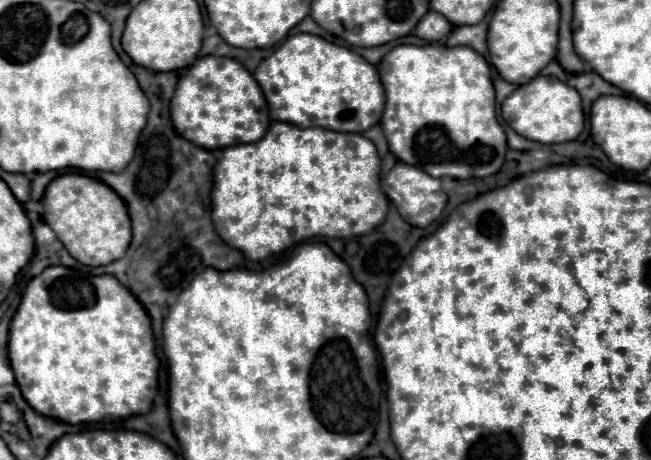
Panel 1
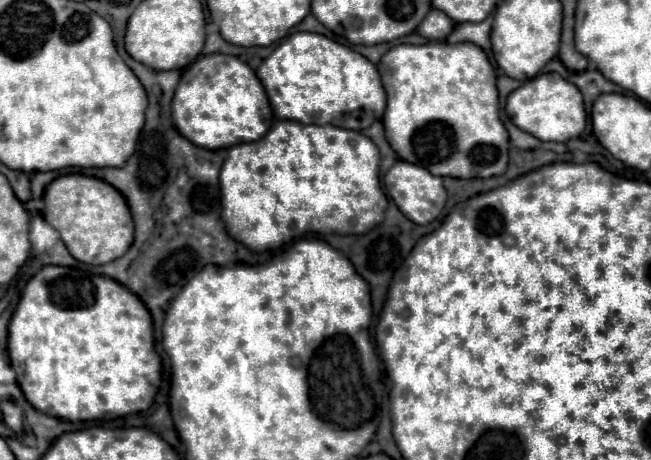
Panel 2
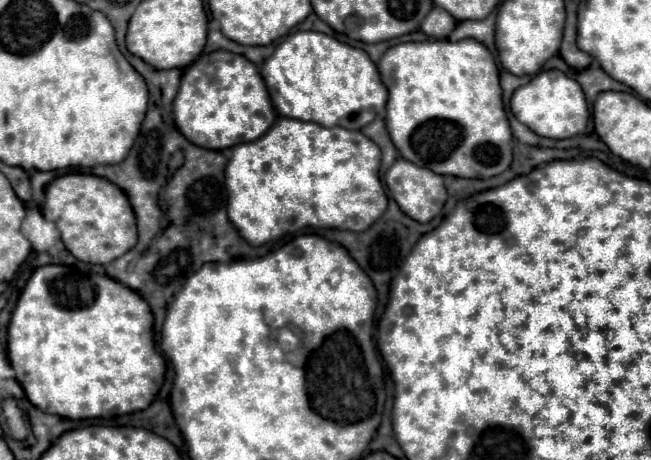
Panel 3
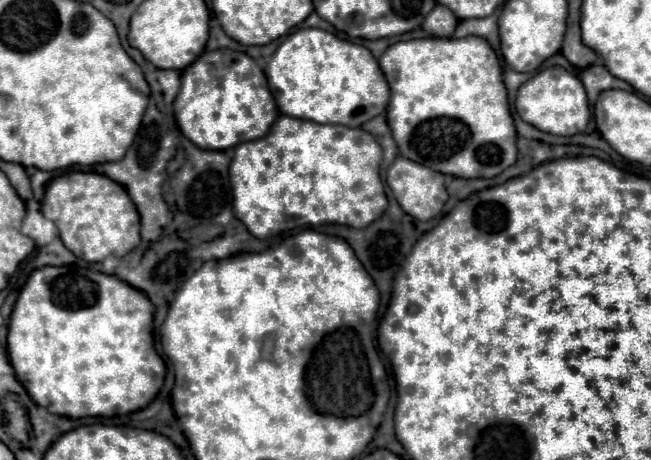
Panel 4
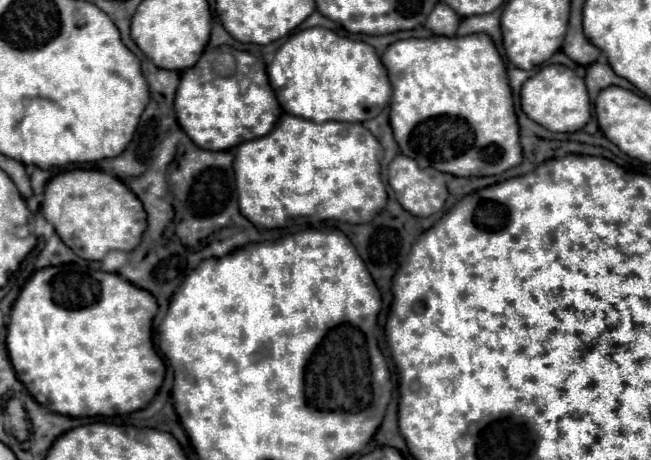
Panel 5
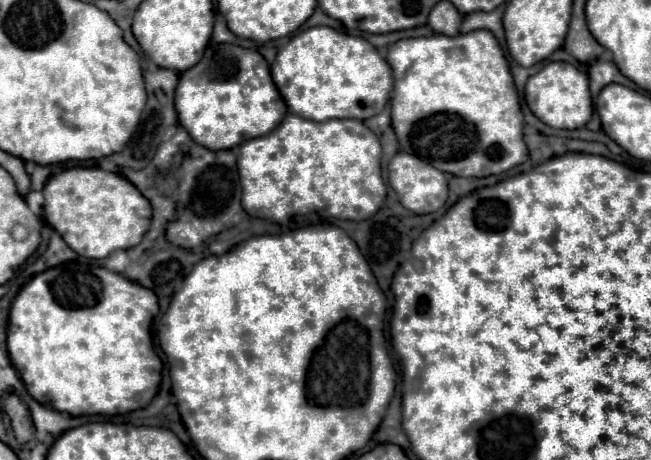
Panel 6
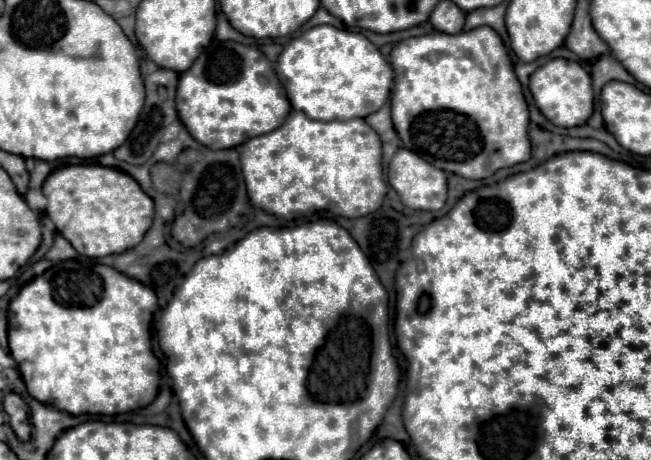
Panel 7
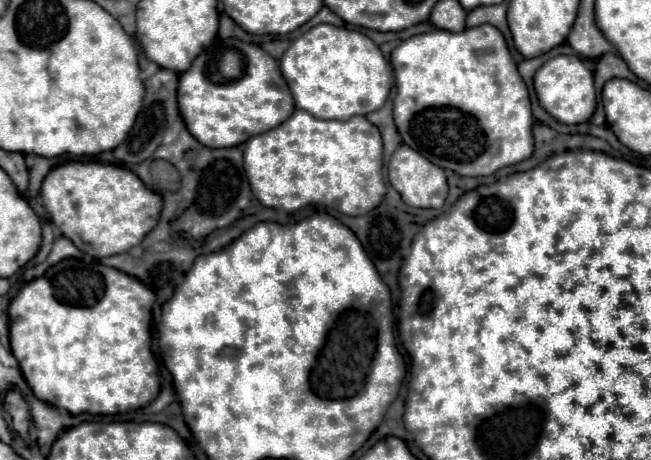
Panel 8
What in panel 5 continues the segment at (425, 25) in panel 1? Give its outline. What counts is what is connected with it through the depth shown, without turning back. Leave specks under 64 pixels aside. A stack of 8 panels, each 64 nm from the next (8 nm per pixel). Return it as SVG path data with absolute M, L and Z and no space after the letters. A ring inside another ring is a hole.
M438 2L426 20L426 28L430 28L434 34L440 36L456 36L458 24L460 24L460 16L444 2Z

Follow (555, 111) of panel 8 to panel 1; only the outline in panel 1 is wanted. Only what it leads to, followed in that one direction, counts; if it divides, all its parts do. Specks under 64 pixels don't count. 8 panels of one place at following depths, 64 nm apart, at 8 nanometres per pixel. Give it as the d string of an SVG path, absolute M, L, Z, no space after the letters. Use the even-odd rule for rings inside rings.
M536 76L528 84L516 88L502 104L502 118L524 138L542 144L576 140L584 128L584 112L578 90L560 82L556 76Z

